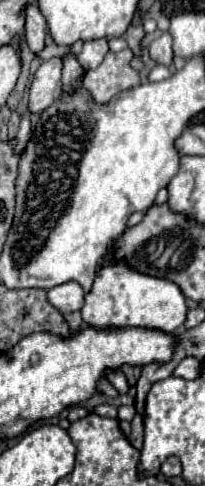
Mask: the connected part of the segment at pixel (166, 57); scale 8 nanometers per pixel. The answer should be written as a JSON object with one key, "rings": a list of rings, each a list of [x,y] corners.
{"rings":[[[163,32],[157,40],[153,40],[149,44],[149,56],[163,66],[171,66],[173,64],[173,48],[171,46],[173,46],[171,34]]]}

